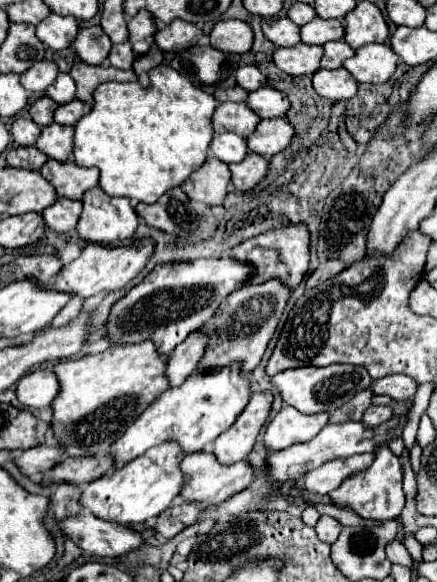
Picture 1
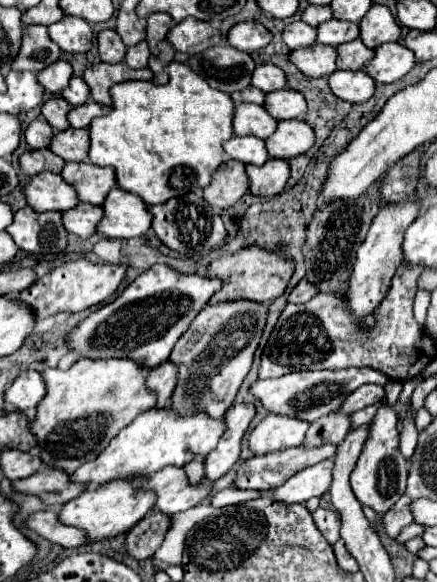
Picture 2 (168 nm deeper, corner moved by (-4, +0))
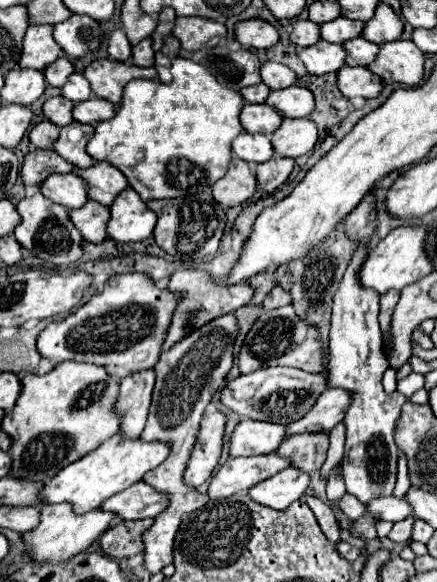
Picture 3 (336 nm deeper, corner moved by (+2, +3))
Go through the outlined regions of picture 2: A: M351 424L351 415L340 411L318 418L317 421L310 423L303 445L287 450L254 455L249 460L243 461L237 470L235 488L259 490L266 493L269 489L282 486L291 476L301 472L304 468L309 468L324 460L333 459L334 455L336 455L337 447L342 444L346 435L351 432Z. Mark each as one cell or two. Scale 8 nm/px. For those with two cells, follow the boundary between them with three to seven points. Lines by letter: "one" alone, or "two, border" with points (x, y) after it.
A: two, border (303, 445), (320, 445), (328, 442), (336, 447)

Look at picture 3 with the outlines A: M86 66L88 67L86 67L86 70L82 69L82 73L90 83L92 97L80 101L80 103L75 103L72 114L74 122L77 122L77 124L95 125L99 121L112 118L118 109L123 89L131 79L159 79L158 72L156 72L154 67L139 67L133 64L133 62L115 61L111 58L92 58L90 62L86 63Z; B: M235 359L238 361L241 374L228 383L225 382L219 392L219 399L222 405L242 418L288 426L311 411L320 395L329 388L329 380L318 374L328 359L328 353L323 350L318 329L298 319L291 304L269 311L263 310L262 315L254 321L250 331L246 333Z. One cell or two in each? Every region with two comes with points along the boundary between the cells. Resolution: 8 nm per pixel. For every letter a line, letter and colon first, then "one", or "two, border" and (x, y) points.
A: two, border (92, 96), (98, 96), (117, 105)
B: two, border (317, 373), (308, 372), (302, 368), (274, 365), (241, 374)

